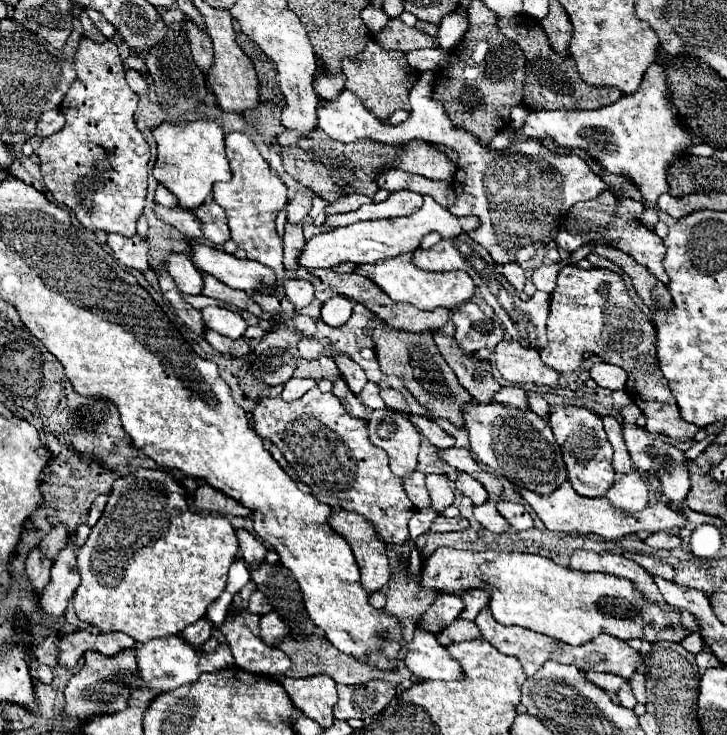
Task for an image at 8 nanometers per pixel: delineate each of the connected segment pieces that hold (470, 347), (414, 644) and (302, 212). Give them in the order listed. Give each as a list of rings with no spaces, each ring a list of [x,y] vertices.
[[[468,302],[456,310],[456,332],[454,338],[466,354],[474,354],[480,348],[494,350],[496,344],[504,338],[500,322],[488,318],[478,304]]]
[[[422,628],[414,630],[404,658],[406,668],[420,680],[456,680],[462,678],[462,668],[450,658],[448,650],[438,644],[436,634]]]
[[[294,196],[288,204],[286,204],[286,214],[288,214],[288,222],[294,222],[294,224],[302,224],[304,218],[308,216],[312,208],[312,198],[310,196]]]

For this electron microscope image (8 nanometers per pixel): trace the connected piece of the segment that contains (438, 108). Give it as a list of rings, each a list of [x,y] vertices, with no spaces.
[[[422,72],[420,80],[410,92],[410,116],[396,126],[378,120],[350,90],[326,106],[318,108],[318,126],[340,142],[354,142],[356,138],[372,138],[390,146],[406,146],[412,140],[431,144],[444,144],[458,152],[458,172],[454,178],[458,202],[450,208],[456,216],[480,216],[480,230],[474,230],[474,238],[490,238],[492,250],[508,250],[508,262],[524,262],[534,256],[538,248],[548,246],[560,226],[560,218],[580,200],[592,200],[604,190],[612,190],[614,196],[626,196],[626,188],[610,188],[600,176],[588,170],[588,164],[578,156],[558,156],[538,140],[516,142],[506,150],[490,152],[476,142],[472,134],[456,128],[442,104],[432,98],[434,72]]]

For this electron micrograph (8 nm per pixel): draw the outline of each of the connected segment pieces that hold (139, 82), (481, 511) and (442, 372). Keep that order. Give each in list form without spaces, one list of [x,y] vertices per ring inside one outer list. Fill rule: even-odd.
[[[126,70],[126,82],[128,86],[136,92],[136,94],[146,94],[148,92],[148,84],[146,84],[146,78],[142,74],[138,74],[136,70]]]
[[[492,500],[484,502],[482,506],[476,506],[474,508],[474,516],[486,530],[490,530],[494,534],[504,534],[504,532],[510,530],[508,522],[504,522],[504,518],[498,514],[496,502],[492,502]]]
[[[378,318],[368,326],[368,334],[376,342],[376,356],[380,362],[380,370],[384,374],[394,374],[398,376],[404,386],[412,392],[412,396],[418,400],[422,408],[426,408],[428,414],[434,418],[446,418],[454,426],[464,428],[464,418],[462,418],[462,408],[468,402],[474,402],[474,398],[464,390],[452,372],[450,366],[446,366],[444,358],[440,356],[432,332],[420,332],[420,334],[410,334],[410,332],[400,332],[394,328],[388,328],[384,322]]]

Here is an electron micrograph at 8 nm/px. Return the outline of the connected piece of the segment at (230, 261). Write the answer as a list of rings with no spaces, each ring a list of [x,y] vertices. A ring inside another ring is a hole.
[[[190,240],[188,246],[190,246],[188,256],[192,258],[194,266],[200,272],[216,276],[220,282],[224,282],[230,288],[240,288],[248,292],[248,290],[256,290],[260,284],[268,284],[268,286],[276,284],[274,272],[262,266],[260,262],[238,260],[220,248],[206,246],[196,240]]]

